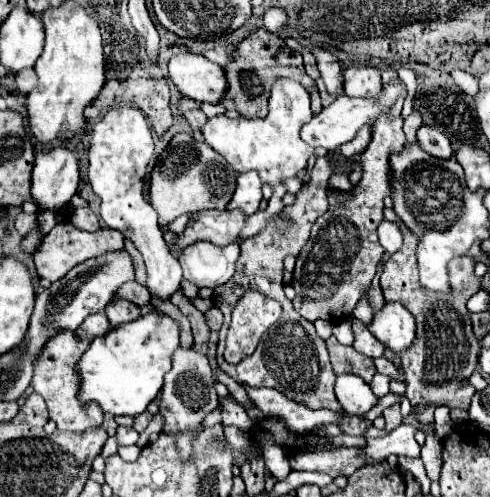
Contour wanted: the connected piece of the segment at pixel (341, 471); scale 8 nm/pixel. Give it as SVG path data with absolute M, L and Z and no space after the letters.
M360 446L354 448L338 448L338 450L322 450L322 452L298 452L290 456L292 470L314 470L326 472L332 478L336 476L350 476L362 466L378 464L376 460L366 462L362 458Z

